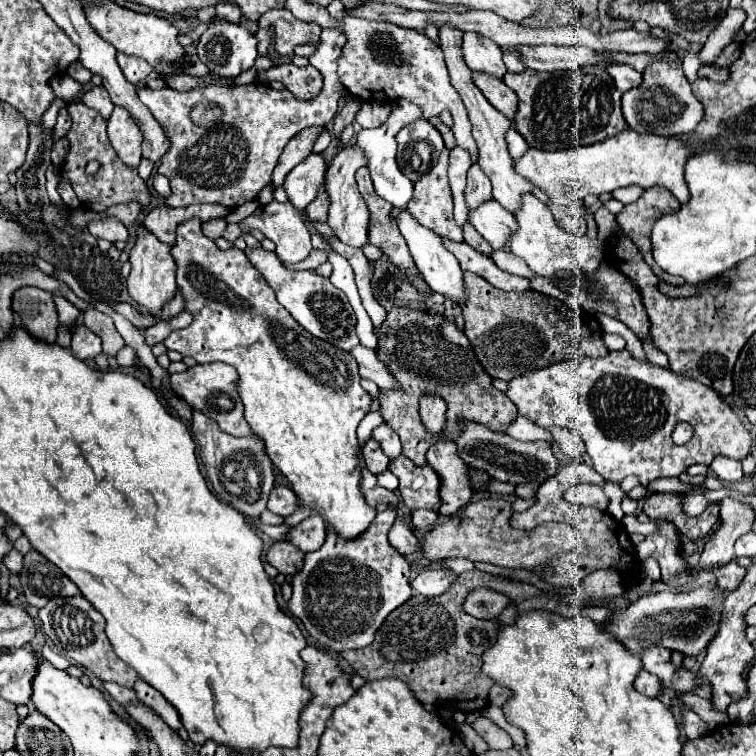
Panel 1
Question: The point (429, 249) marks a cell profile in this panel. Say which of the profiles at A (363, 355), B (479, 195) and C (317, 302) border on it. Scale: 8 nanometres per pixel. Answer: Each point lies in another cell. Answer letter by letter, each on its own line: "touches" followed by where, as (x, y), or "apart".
A: apart
B: apart
C: apart

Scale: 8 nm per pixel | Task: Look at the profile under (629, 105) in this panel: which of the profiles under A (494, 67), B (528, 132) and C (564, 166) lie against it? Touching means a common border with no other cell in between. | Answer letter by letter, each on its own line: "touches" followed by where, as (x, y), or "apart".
A: apart
B: touches (622, 112)
C: touches (654, 133)

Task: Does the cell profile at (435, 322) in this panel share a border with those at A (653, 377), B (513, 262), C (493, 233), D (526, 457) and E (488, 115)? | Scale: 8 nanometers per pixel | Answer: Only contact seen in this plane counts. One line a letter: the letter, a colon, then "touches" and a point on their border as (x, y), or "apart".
A: touches (511, 402)
B: apart
C: apart
D: touches (484, 425)
E: apart

